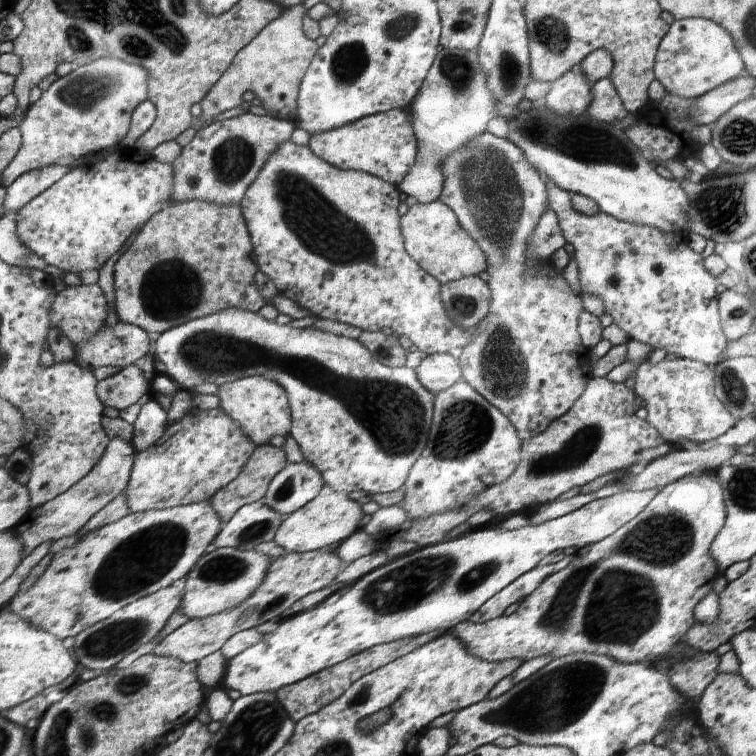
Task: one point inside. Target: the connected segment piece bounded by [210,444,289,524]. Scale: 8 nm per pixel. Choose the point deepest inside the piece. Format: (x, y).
(251, 486)

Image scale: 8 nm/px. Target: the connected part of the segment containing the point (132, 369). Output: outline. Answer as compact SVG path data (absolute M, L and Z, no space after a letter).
M139 363L128 365L120 369L114 376L98 381L97 395L104 403L105 408L111 408L115 411L120 411L136 404L139 398L144 394L151 394L151 382L142 373L141 365Z

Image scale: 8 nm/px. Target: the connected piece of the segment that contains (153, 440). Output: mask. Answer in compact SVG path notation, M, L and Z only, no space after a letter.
M150 395L146 404L140 408L138 417L134 426L134 446L137 446L138 452L150 449L157 444L164 434L166 428L166 410L156 402L156 399Z

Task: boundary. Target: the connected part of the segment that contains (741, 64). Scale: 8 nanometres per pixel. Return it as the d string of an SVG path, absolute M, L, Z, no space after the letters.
M705 18L675 19L656 53L654 76L667 92L698 98L745 74L745 61L725 27Z

